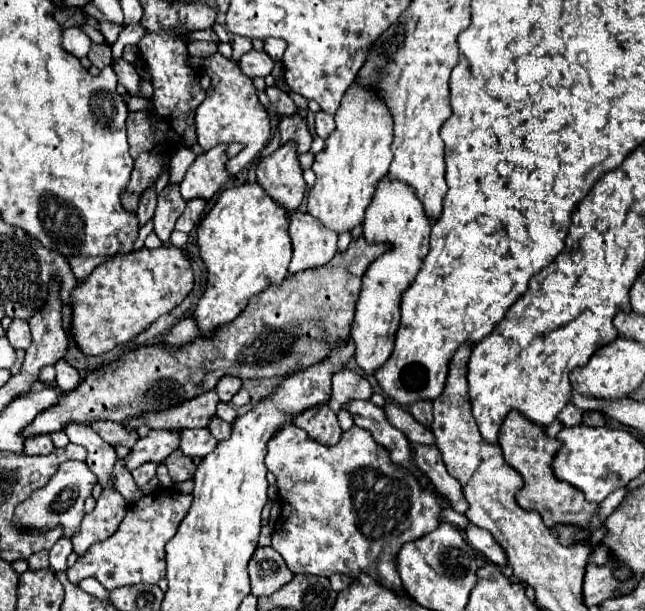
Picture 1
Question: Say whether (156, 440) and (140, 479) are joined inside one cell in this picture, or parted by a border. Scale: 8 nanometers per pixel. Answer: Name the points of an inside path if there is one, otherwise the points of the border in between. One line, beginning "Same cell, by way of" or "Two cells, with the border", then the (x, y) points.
Two cells, with the border (131, 471), (135, 470), (136, 468), (138, 468), (138, 466), (141, 466), (142, 464), (147, 464), (150, 462), (158, 464)

